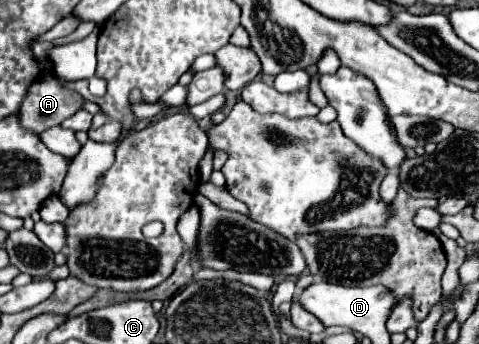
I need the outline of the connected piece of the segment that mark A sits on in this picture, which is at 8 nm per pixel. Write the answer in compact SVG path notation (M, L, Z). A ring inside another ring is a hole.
M44 73L34 83L20 107L20 123L28 131L40 135L42 131L62 125L70 115L82 109L84 97L66 89L52 73Z

